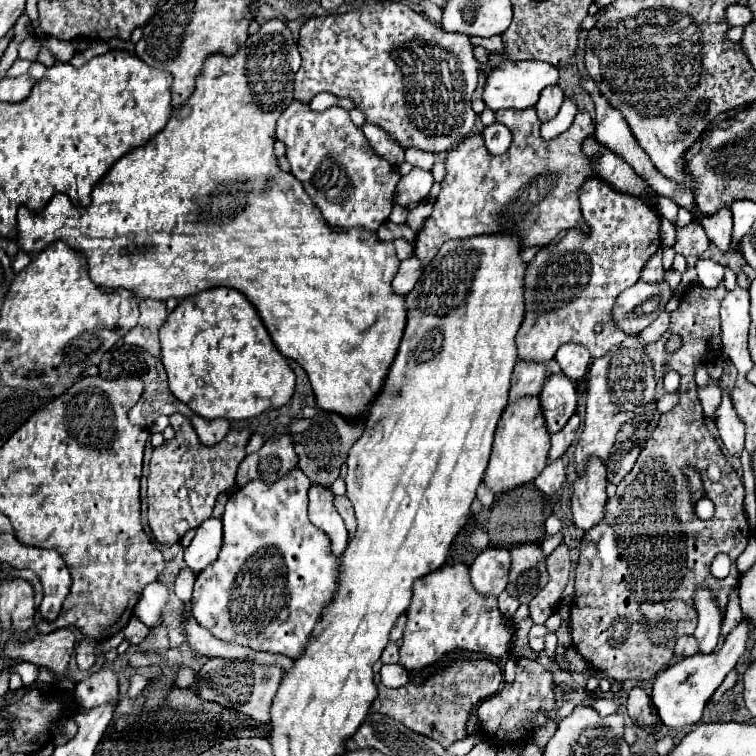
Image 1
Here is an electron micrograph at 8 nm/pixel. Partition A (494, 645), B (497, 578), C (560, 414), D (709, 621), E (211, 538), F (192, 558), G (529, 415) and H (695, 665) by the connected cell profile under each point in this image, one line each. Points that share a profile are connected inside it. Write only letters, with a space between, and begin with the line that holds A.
A
B
C
D
E F
G
H

